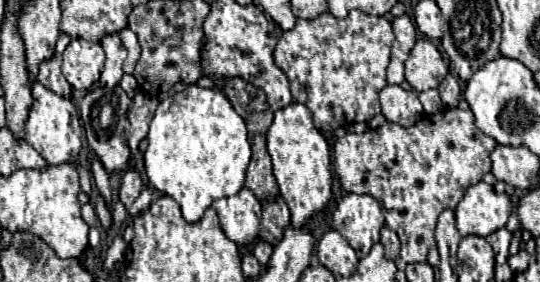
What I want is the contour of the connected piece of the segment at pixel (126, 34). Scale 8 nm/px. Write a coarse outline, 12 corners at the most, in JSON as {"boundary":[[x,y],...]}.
{"boundary":[[130,28],[118,32],[128,50],[124,72],[132,74],[140,56],[138,36]]}

